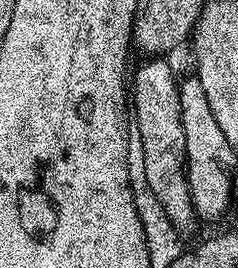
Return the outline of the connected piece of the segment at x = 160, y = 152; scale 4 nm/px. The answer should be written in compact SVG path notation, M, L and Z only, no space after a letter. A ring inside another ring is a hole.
M149 58L146 64L141 64L137 68L137 73L131 76L131 116L139 126L139 138L143 138L143 166L147 169L147 184L151 186L151 190L155 190L155 198L159 198L159 202L163 202L163 208L167 210L167 214L172 218L172 222L179 230L185 230L189 224L189 219L194 219L193 203L191 202L191 190L189 189L189 179L185 173L185 155L187 154L187 138L183 134L183 114L181 113L181 90L179 87L178 77L173 77L173 68L168 64L165 58Z

